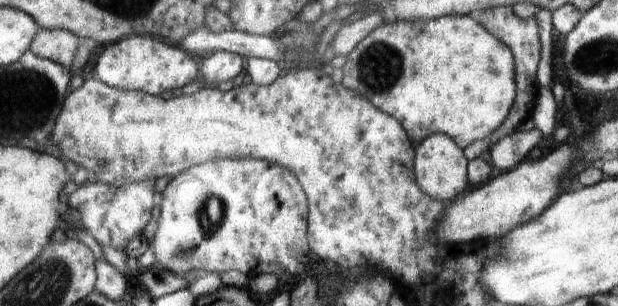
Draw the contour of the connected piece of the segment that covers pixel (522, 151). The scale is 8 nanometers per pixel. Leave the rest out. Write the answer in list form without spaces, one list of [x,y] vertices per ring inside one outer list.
[[[516,131],[501,138],[490,150],[492,164],[500,170],[512,170],[517,164],[529,159],[530,151],[542,140],[542,131]]]

